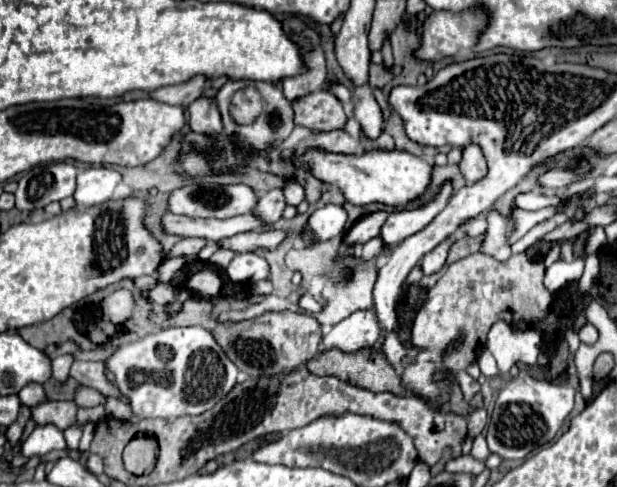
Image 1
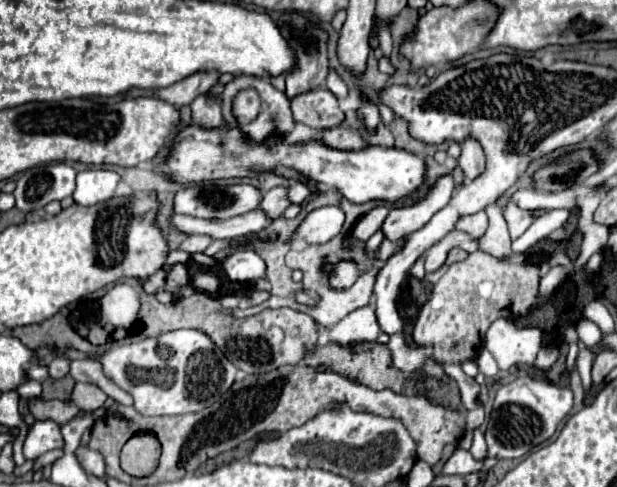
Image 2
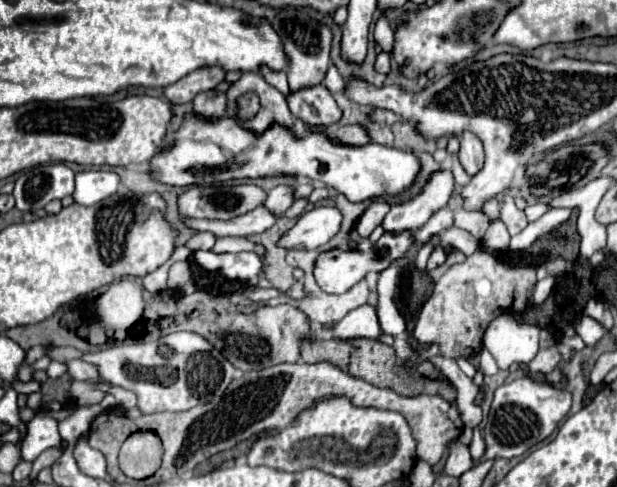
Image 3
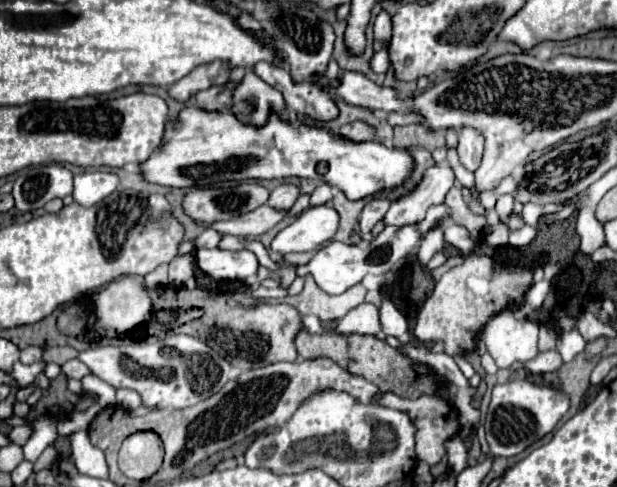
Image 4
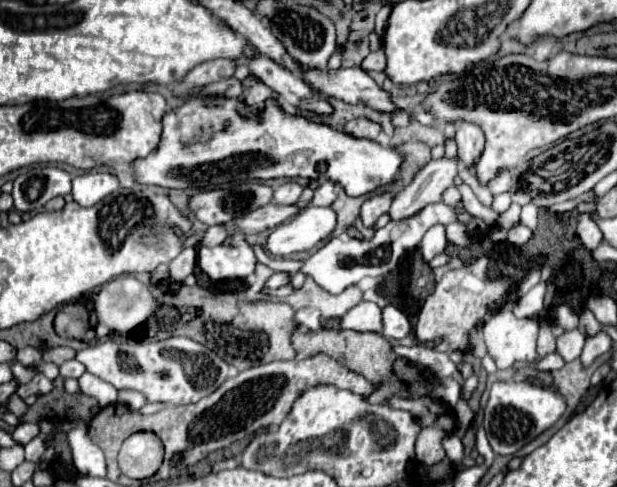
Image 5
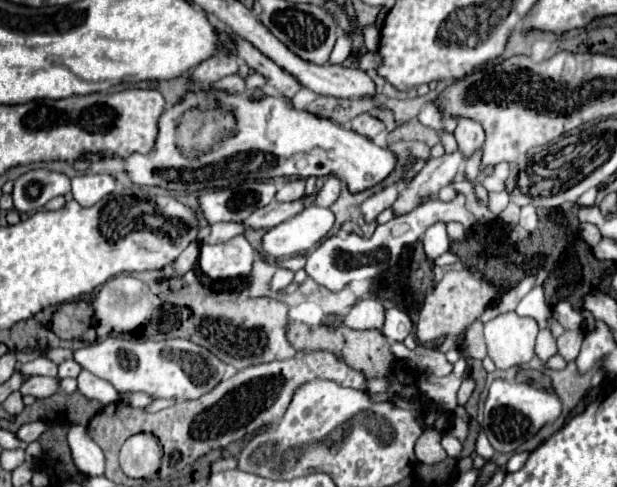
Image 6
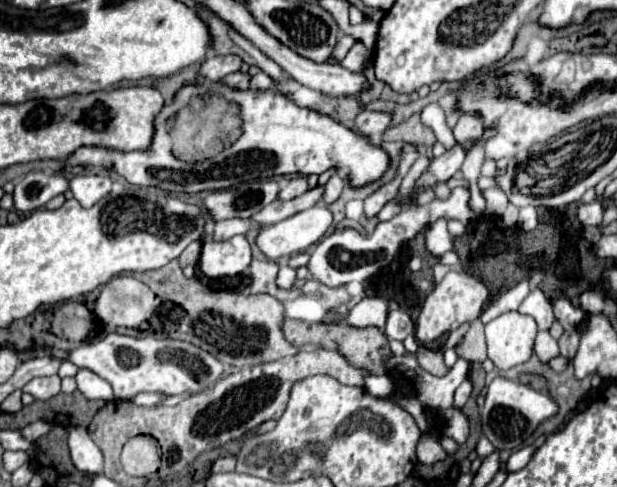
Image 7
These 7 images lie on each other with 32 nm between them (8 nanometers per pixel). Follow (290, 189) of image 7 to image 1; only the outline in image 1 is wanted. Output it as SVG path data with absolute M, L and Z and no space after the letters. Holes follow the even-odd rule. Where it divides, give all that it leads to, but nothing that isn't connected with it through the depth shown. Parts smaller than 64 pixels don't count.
M274 188L274 190L266 192L266 194L256 202L256 208L252 210L252 214L254 214L254 216L260 216L260 220L264 220L264 226L272 226L274 222L280 220L284 206L286 206L286 202L284 202L282 188Z

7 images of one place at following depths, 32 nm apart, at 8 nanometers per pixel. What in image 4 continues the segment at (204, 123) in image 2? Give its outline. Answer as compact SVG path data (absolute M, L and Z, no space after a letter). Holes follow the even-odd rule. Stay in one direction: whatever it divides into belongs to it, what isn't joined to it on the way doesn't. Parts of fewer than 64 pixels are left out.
M212 86L196 94L196 106L208 112L224 112L224 104L230 100L230 88Z

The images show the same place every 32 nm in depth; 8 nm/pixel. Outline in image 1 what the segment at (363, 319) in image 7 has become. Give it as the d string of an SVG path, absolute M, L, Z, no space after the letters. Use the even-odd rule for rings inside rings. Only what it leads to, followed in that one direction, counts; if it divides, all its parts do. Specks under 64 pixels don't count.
M358 310L346 320L332 326L332 330L324 336L322 350L338 348L346 354L358 352L362 348L370 348L380 336L378 320L372 310Z

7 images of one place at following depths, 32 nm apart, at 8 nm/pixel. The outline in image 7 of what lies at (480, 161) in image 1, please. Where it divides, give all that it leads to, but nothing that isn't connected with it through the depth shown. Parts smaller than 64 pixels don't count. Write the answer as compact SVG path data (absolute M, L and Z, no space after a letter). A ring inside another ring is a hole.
M462 114L454 128L454 136L458 144L464 148L464 152L472 150L472 146L482 138L482 132L484 132L482 120L474 114Z

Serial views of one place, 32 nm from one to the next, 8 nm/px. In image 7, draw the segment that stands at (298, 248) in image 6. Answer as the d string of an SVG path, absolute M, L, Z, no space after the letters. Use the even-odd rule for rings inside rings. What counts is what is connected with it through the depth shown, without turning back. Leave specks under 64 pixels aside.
M326 206L306 208L278 224L264 226L258 234L260 252L276 262L278 258L306 252L332 226L332 212Z

